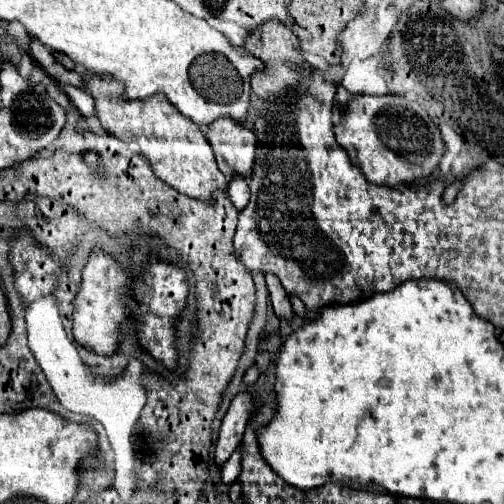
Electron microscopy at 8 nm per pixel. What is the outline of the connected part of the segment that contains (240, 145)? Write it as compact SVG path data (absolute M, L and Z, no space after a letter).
M223 116L207 126L205 138L225 176L233 176L233 172L239 172L245 178L251 176L251 164L255 160L255 134L251 130L243 128L243 124L233 118Z

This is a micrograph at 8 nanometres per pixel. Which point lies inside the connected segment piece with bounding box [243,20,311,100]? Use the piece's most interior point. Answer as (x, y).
(274, 44)

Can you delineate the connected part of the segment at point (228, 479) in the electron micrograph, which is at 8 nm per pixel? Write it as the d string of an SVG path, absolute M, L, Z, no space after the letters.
M239 448L233 452L233 456L227 460L227 464L221 470L221 482L225 486L231 486L239 476Z

